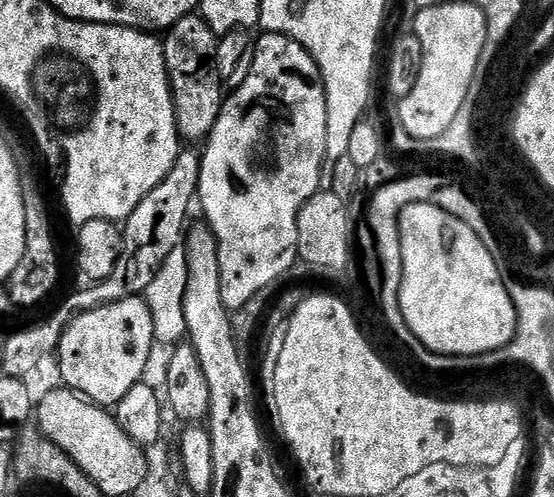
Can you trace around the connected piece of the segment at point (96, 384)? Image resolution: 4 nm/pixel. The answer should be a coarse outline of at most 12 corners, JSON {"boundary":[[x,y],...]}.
{"boundary":[[143,296],[77,313],[60,377],[115,407],[145,380],[156,341]]}

